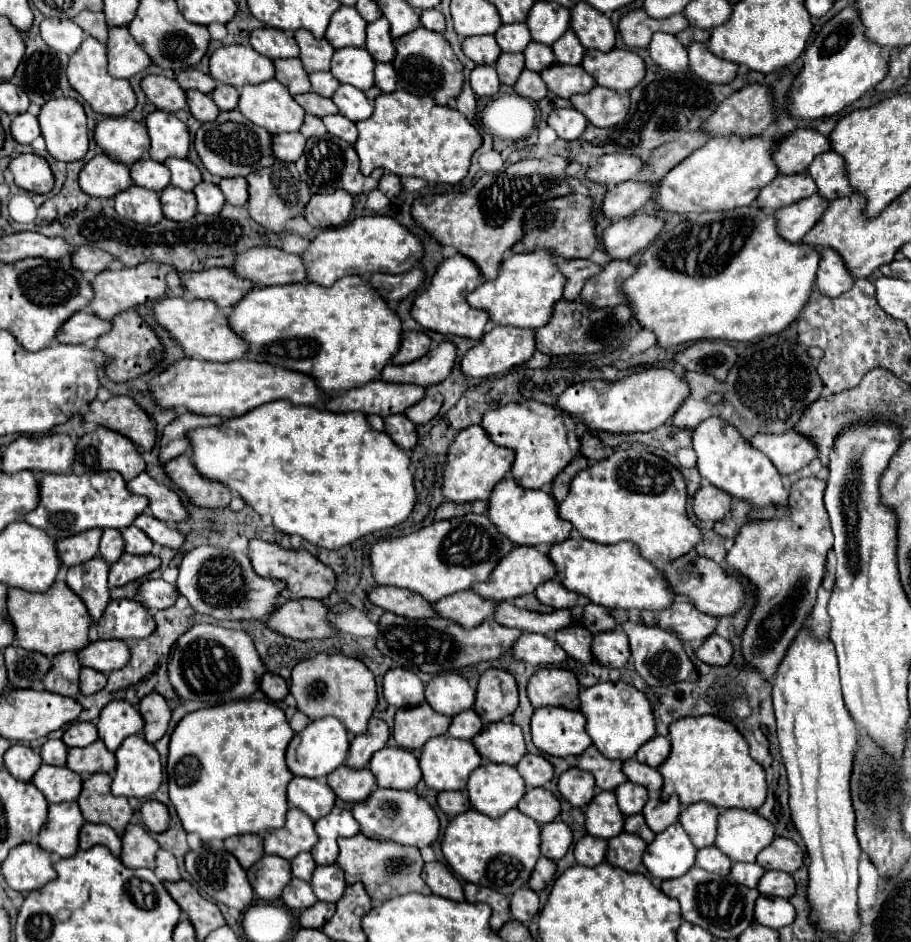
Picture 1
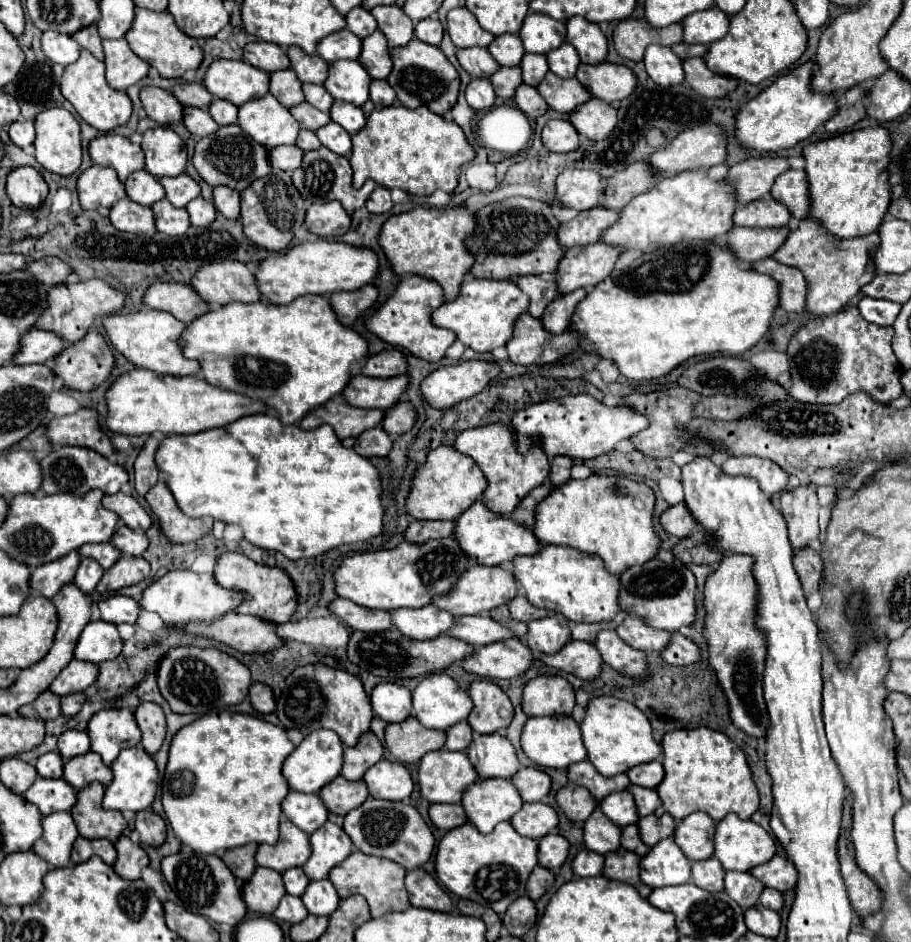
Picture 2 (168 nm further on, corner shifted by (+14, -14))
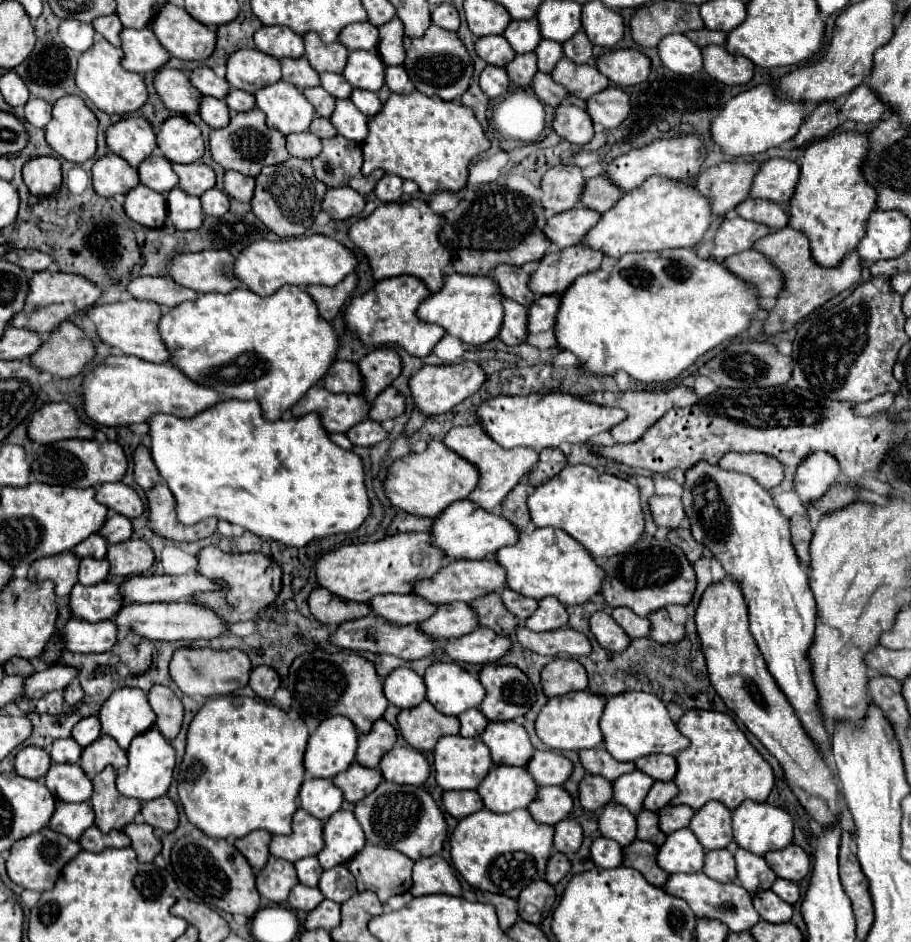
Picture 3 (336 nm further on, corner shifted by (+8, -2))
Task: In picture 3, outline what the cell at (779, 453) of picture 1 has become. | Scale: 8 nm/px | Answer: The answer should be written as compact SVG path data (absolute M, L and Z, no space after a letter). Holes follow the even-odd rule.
M726 453L718 465L726 471L738 471L752 475L758 483L762 483L764 489L772 489L782 483L784 479L784 467L780 461L766 453Z

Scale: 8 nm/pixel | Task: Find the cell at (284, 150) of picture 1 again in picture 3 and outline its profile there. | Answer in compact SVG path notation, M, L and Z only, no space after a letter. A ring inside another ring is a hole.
M310 131L292 133L292 135L286 135L286 147L292 157L312 159L320 151L320 139L316 139L316 135L312 135Z

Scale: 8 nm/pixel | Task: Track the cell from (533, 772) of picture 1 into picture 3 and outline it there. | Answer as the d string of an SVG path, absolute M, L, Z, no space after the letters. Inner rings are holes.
M534 751L532 759L526 765L526 771L540 787L564 785L572 773L572 763L556 751Z

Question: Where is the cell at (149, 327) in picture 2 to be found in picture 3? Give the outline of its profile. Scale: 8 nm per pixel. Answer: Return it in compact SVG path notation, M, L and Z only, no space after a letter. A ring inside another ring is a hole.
M130 297L126 301L110 303L110 305L94 305L88 313L88 317L94 321L102 341L106 341L108 345L116 347L118 351L122 351L126 355L136 355L150 363L166 363L172 357L166 343L160 339L160 331L158 331L158 323L160 323L162 315L164 313L158 303L138 301L134 297Z

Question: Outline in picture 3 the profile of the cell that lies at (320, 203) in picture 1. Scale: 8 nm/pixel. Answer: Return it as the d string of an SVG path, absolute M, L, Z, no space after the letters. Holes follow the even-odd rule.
M338 187L338 189L328 189L322 201L322 209L334 219L334 221L344 221L350 217L356 217L364 209L366 201L364 197L354 191L352 187Z

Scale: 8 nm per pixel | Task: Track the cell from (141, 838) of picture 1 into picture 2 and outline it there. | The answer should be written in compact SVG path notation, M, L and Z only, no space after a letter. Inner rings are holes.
M120 837L116 841L118 859L114 863L114 871L124 879L138 879L140 871L148 865L148 855L142 845L132 843L128 837Z

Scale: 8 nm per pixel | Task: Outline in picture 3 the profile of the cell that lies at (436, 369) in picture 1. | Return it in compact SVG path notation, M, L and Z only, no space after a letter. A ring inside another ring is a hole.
M336 359L332 365L332 371L328 371L324 379L324 387L332 393L342 393L342 391L360 391L364 389L364 379L356 363Z

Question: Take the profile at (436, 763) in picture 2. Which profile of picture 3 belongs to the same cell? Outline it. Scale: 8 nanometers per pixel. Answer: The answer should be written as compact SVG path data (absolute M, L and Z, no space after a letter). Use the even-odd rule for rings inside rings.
M440 737L434 749L436 783L444 789L476 789L492 765L490 751L478 737Z

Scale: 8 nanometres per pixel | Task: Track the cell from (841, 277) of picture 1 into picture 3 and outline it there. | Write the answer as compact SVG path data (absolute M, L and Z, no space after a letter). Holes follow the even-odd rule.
M756 249L736 253L724 259L724 265L734 275L740 275L744 281L754 283L760 291L760 297L778 297L784 289L782 271L766 255L762 255Z

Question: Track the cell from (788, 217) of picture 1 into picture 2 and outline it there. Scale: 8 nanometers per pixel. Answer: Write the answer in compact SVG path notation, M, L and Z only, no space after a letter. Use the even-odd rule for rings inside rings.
M734 227L728 233L728 247L734 251L734 257L738 261L754 263L760 259L770 257L788 237L790 229L780 227L780 229L744 229L744 227Z

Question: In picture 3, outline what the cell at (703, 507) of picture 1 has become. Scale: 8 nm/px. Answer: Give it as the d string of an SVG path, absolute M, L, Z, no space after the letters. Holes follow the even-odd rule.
M652 497L650 509L658 527L678 529L686 519L684 503L680 497Z

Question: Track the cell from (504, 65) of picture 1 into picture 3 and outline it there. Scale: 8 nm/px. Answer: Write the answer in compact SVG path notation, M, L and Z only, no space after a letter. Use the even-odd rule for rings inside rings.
M524 53L524 55L516 55L508 65L506 65L508 77L512 83L516 83L518 87L528 87L532 83L534 73L538 71L536 67L536 55L534 53Z

